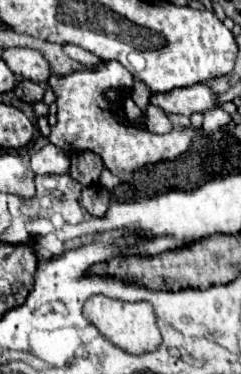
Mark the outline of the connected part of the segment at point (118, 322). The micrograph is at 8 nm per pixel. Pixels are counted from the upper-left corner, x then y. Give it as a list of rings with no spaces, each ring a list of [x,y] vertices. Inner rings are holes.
[[[95,294],[85,302],[83,308],[85,318],[97,326],[97,330],[111,340],[115,346],[129,354],[145,354],[155,350],[161,344],[161,332],[155,324],[155,312],[153,306],[147,300],[141,302],[123,302],[115,298],[107,298],[103,294]]]

